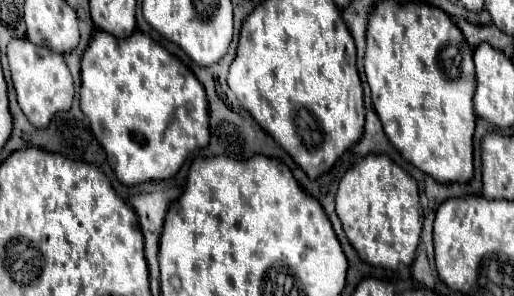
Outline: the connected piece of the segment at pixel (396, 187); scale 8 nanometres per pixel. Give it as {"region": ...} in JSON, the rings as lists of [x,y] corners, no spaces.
{"region":[[[370,153],[344,173],[336,193],[336,213],[362,261],[390,269],[414,261],[422,231],[418,185],[384,153]]]}

